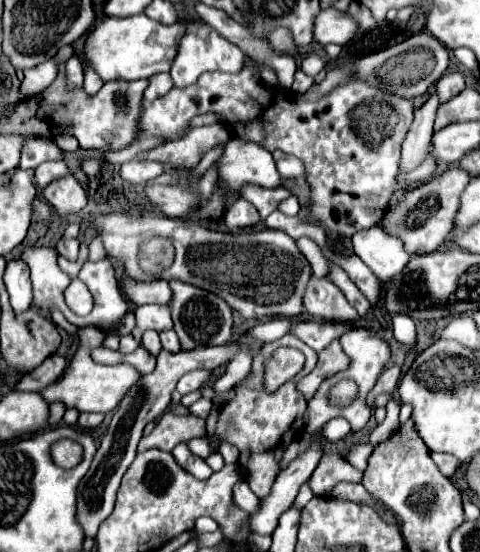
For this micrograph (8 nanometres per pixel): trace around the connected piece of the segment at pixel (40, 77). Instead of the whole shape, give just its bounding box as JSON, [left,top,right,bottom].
[20,46,74,98]

